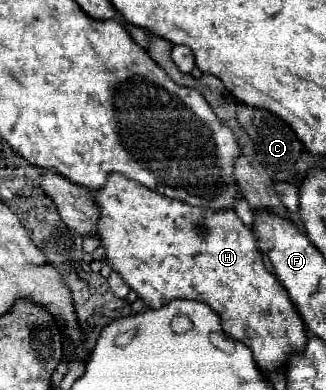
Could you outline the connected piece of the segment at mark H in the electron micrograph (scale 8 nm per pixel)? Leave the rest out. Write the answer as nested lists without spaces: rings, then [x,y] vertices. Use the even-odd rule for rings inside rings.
[[[107,174],[105,186],[91,190],[93,202],[99,208],[97,236],[105,248],[105,264],[117,272],[123,282],[137,292],[147,308],[161,308],[175,298],[197,300],[211,306],[219,316],[227,336],[247,344],[253,352],[257,366],[271,374],[275,368],[285,366],[291,352],[301,352],[307,342],[305,322],[293,306],[287,290],[277,276],[265,270],[261,252],[257,250],[251,230],[241,222],[235,210],[205,210],[189,206],[173,198],[165,198],[123,174]]]

